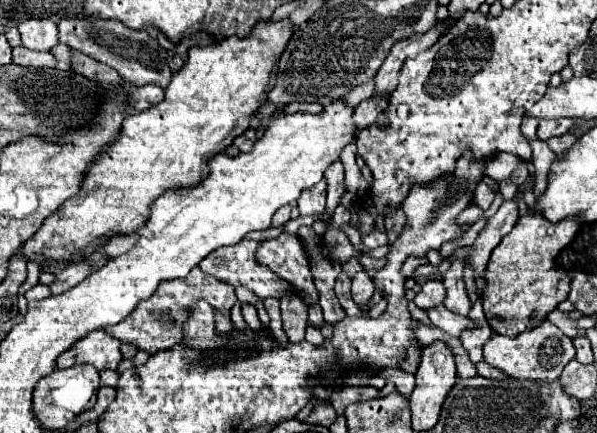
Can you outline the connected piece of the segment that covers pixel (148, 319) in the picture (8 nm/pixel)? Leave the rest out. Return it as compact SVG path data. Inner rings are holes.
M198 266L194 270L190 270L190 274L186 278L178 278L178 280L166 280L160 282L158 290L148 298L142 300L134 312L130 316L126 316L120 324L116 326L106 326L104 332L108 332L110 336L118 338L120 342L128 342L134 344L138 350L144 350L148 354L156 354L158 350L170 350L176 344L182 342L184 332L182 332L182 324L186 322L188 310L198 302L198 300L206 300L214 310L216 310L216 332L218 334L230 334L234 330L232 320L230 320L230 310L236 304L236 292L232 284L222 282L216 276L210 276L206 272L202 272Z

